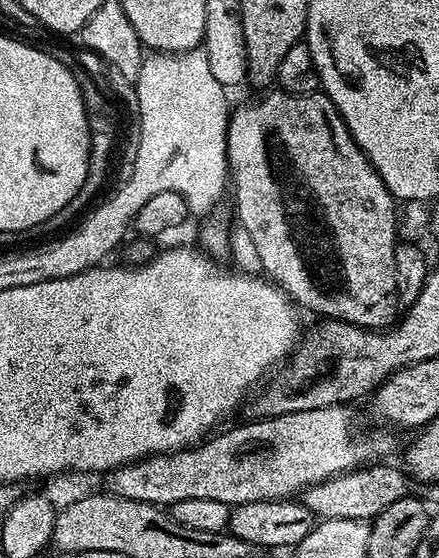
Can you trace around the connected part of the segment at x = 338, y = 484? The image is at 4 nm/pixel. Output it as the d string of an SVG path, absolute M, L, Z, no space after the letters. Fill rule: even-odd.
M371 463L360 469L353 469L335 477L329 477L315 485L309 485L302 490L300 500L308 511L314 513L315 518L331 521L332 519L352 519L353 521L369 522L378 517L380 511L385 511L396 499L411 496L411 478L405 468L397 469L390 463Z

